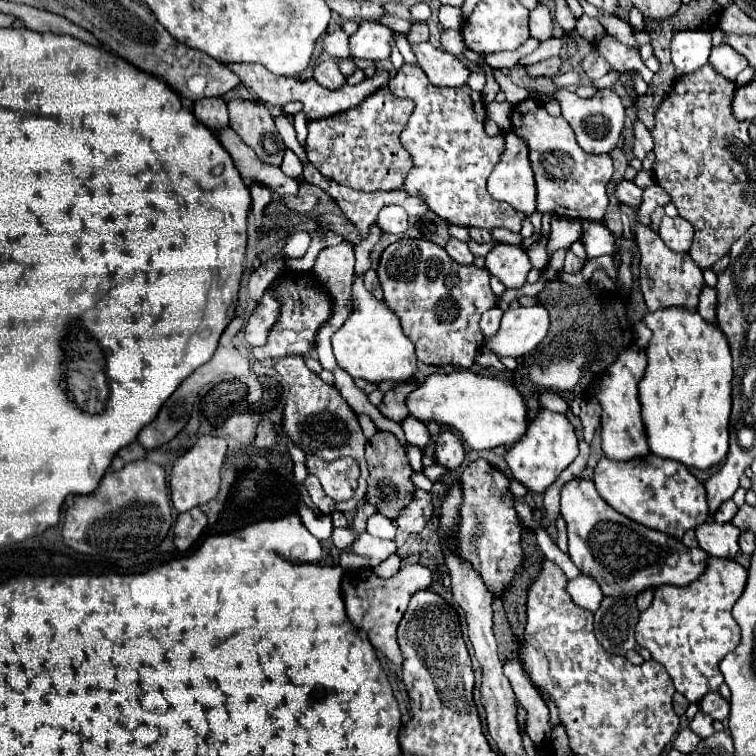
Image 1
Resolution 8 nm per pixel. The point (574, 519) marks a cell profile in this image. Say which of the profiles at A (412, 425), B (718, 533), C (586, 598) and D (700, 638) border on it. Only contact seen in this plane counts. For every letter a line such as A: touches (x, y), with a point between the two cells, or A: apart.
A: apart
B: touches (704, 550)
C: touches (594, 581)
D: touches (689, 583)

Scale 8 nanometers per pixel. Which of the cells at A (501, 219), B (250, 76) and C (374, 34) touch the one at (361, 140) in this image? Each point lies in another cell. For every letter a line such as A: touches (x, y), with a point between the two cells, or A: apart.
A: touches (403, 129)
B: touches (349, 107)
C: apart

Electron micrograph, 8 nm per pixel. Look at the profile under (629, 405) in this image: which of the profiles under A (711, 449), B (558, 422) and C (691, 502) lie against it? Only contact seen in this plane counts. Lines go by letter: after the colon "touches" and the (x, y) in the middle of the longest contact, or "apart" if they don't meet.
A: touches (640, 402)
B: apart
C: touches (625, 460)

